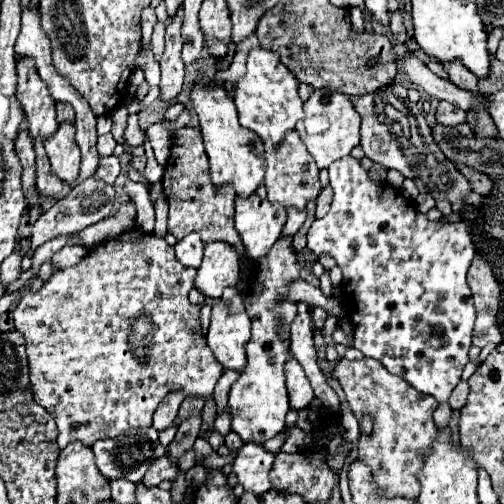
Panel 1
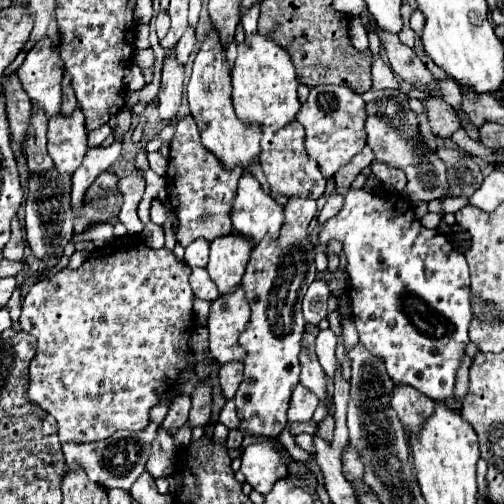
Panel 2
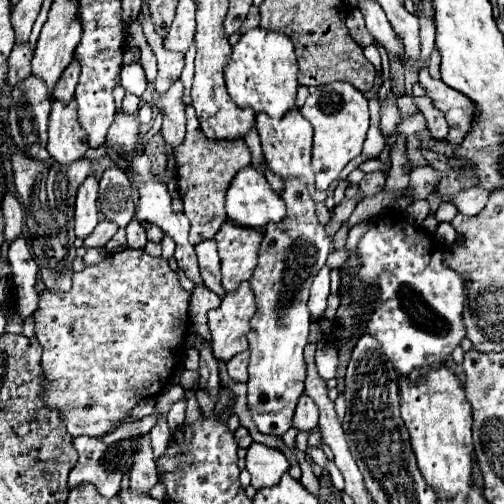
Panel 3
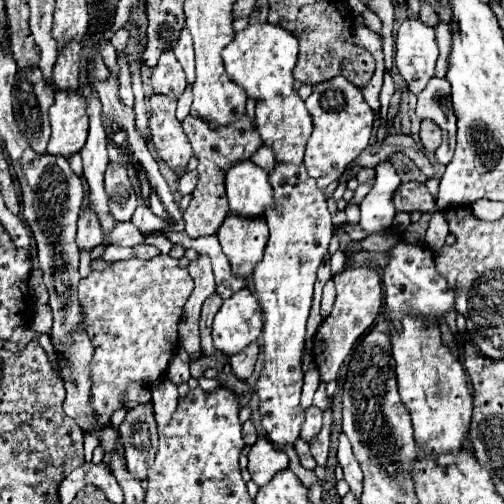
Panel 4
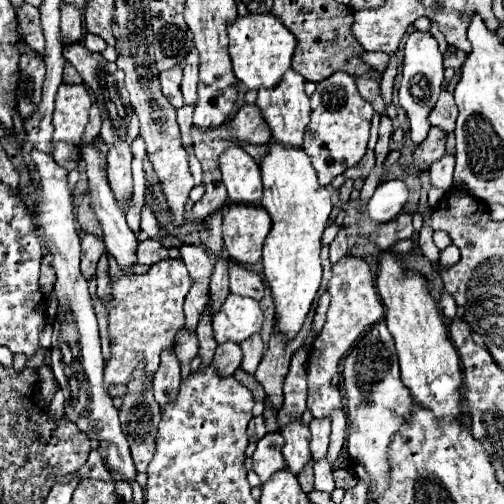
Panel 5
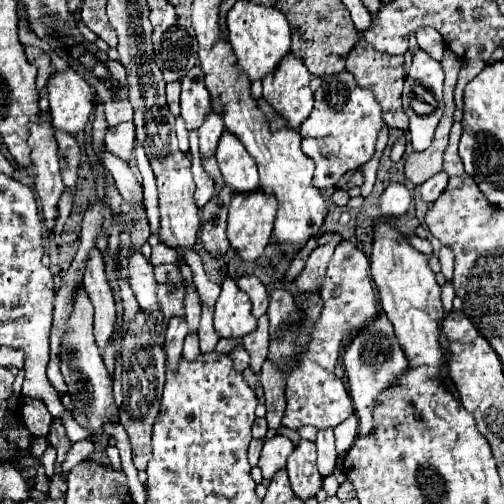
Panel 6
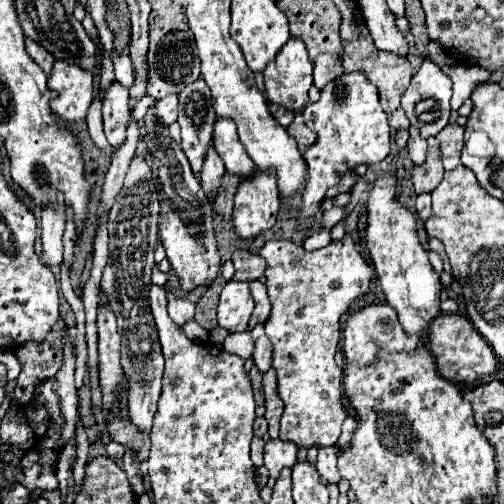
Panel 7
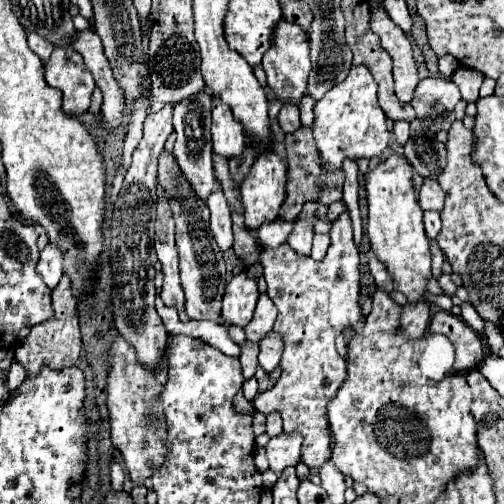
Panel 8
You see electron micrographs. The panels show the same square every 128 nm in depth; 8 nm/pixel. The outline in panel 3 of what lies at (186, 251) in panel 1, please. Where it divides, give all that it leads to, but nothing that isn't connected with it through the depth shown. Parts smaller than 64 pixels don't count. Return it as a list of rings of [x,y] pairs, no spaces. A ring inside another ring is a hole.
[[[204,240],[196,244],[196,254],[200,262],[200,274],[204,280],[204,286],[218,294],[220,298],[226,296],[226,290],[222,286],[222,274],[220,274],[220,256],[216,248],[216,240]]]

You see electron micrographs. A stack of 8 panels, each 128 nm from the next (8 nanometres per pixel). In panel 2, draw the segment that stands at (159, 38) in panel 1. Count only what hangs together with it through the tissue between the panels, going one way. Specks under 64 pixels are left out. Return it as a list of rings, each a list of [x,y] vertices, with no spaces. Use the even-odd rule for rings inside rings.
[[[160,10],[156,14],[156,32],[158,32],[158,38],[164,38],[168,28],[170,28],[170,16],[168,16],[166,10]]]

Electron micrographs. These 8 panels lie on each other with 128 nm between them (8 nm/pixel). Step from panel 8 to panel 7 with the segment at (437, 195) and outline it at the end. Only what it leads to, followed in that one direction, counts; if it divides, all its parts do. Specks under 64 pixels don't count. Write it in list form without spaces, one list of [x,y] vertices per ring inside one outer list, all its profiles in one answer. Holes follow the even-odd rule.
[[[428,138],[428,164],[424,164],[424,168],[414,168],[412,172],[412,182],[414,182],[414,190],[416,194],[424,194],[424,192],[432,192],[440,180],[442,180],[442,164],[440,164],[440,150],[436,144],[436,138]]]

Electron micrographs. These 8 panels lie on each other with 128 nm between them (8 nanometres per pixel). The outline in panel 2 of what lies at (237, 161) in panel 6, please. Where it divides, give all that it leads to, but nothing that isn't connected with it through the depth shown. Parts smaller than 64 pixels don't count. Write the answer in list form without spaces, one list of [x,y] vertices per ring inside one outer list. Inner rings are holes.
[[[244,172],[230,210],[232,226],[238,234],[258,244],[266,234],[278,236],[284,222],[282,206],[260,188],[260,182]]]

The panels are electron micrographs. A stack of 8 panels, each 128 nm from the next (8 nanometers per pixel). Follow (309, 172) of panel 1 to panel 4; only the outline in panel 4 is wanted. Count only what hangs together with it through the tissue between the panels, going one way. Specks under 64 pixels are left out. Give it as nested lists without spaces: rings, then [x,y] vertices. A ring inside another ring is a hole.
[[[292,90],[290,94],[282,96],[282,99],[274,102],[272,100],[256,101],[255,123],[264,144],[268,148],[272,148],[276,162],[302,164],[306,142],[308,142],[308,136],[312,134],[312,118],[310,118],[310,112],[306,110],[304,100],[298,96],[296,90]],[[406,182],[402,184],[394,194],[394,206],[402,212],[422,212],[422,214],[434,214],[438,210],[434,198],[420,182]]]

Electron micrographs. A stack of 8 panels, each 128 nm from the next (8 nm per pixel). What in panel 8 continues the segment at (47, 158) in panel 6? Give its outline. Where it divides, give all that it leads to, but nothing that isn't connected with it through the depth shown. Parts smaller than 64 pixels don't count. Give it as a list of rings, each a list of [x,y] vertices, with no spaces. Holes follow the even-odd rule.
[[[48,244],[40,252],[38,272],[44,278],[44,282],[46,282],[48,288],[54,288],[60,282],[60,278],[62,278],[62,256],[60,256],[60,248],[52,248],[52,244]]]

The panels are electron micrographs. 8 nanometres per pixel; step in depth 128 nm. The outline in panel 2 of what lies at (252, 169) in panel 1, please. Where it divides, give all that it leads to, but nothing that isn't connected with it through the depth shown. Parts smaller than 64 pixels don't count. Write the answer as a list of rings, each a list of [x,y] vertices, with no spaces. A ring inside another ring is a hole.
[[[208,30],[204,42],[200,44],[200,50],[194,58],[194,68],[192,76],[188,82],[188,104],[190,112],[198,122],[200,134],[202,134],[202,144],[218,156],[218,160],[224,162],[224,166],[234,168],[236,164],[242,164],[244,170],[248,172],[248,164],[258,158],[260,154],[260,126],[258,124],[244,124],[232,108],[232,98],[230,98],[230,66],[226,62],[226,50],[220,42],[218,30]]]

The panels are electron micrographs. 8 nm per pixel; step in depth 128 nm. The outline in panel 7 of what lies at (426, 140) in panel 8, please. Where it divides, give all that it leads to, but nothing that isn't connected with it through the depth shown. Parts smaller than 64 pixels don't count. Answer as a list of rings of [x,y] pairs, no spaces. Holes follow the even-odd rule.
[[[410,126],[410,140],[408,140],[408,154],[414,166],[422,166],[426,162],[426,154],[428,154],[428,142],[424,138],[420,138],[420,132]]]

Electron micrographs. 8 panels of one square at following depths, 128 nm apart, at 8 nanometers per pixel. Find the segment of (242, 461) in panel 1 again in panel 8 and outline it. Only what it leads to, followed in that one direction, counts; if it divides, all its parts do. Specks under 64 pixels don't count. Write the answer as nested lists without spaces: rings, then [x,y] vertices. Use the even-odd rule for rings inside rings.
[[[282,432],[280,436],[270,438],[270,442],[266,446],[270,470],[276,476],[280,476],[284,468],[296,466],[300,462],[300,446],[302,446],[300,432],[292,432],[292,434]]]

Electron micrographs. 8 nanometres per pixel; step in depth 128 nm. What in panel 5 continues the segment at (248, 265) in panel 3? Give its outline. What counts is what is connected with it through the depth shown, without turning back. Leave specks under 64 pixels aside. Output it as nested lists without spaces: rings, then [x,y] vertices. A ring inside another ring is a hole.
[[[228,204],[222,230],[230,258],[240,264],[256,264],[262,256],[262,244],[270,226],[272,220],[264,206]]]

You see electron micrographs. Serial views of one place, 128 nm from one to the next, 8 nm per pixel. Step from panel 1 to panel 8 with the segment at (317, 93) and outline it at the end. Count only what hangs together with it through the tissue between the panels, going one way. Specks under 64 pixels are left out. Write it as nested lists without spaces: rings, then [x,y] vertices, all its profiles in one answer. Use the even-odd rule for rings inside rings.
[[[352,66],[346,80],[336,84],[314,106],[314,138],[320,148],[320,156],[328,160],[328,170],[342,168],[344,158],[382,158],[388,150],[390,132],[386,126],[386,114],[378,106],[378,84],[374,82],[366,66]],[[312,202],[312,204],[304,204],[304,210],[302,214],[298,216],[298,220],[294,222],[294,232],[290,234],[288,238],[288,246],[300,254],[300,256],[310,256],[310,250],[312,250],[312,236],[314,236],[314,230],[312,230],[312,222],[316,220],[314,218],[314,210],[316,210],[318,202]]]

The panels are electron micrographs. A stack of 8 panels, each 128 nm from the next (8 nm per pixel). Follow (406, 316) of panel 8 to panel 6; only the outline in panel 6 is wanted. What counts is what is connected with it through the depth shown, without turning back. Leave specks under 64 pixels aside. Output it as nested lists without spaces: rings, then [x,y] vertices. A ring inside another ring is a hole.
[[[380,312],[376,320],[372,320],[366,328],[362,328],[358,336],[346,346],[342,364],[348,376],[350,396],[358,416],[358,436],[368,436],[368,432],[372,432],[372,404],[376,402],[378,392],[382,392],[392,380],[398,380],[398,376],[402,376],[408,366],[408,358],[404,356],[404,350],[400,350],[392,322],[388,320],[388,316],[384,316],[384,312]]]

